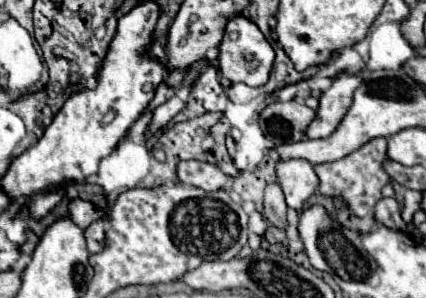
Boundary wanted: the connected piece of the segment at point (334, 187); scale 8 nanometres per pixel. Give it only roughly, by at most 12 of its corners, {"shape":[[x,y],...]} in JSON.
{"shape":[[385,138],[317,164],[319,192],[341,196],[357,216],[373,214],[383,186]]}

